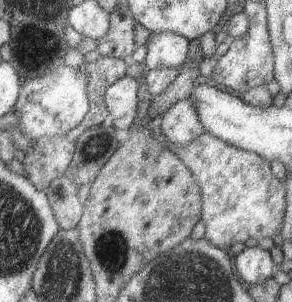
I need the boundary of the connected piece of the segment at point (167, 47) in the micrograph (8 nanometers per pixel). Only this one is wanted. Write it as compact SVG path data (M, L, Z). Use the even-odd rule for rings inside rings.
M153 32L147 42L147 56L144 61L149 69L177 68L185 66L189 57L190 40L177 32Z

